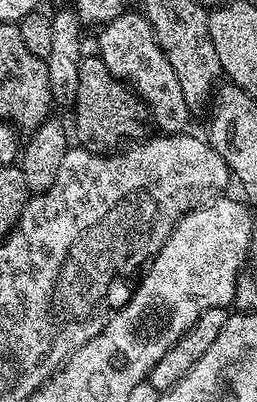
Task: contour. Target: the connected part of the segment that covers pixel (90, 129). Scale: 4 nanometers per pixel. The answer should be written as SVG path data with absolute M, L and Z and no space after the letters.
M97 56L91 58L84 57L79 64L77 72L77 92L73 103L75 109L75 130L73 126L73 138L75 138L82 149L93 153L107 152L112 149L111 146L118 138L127 138L130 134L139 134L143 130L143 118L145 122L145 107L138 97L120 80L105 68L105 64Z

